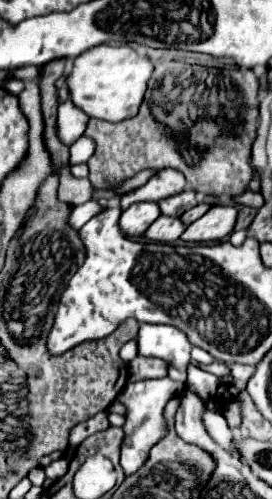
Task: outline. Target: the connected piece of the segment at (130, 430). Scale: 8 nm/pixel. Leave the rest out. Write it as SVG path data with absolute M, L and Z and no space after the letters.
M162 377L162 379L146 379L146 381L128 383L124 393L118 397L118 401L126 407L126 415L124 415L126 421L122 427L124 441L120 447L120 465L126 475L140 469L144 465L150 449L154 447L154 443L164 439L164 435L168 433L168 425L164 419L164 407L170 401L170 397L174 397L174 393L178 395L180 391L182 391L182 383L170 381L170 377Z

